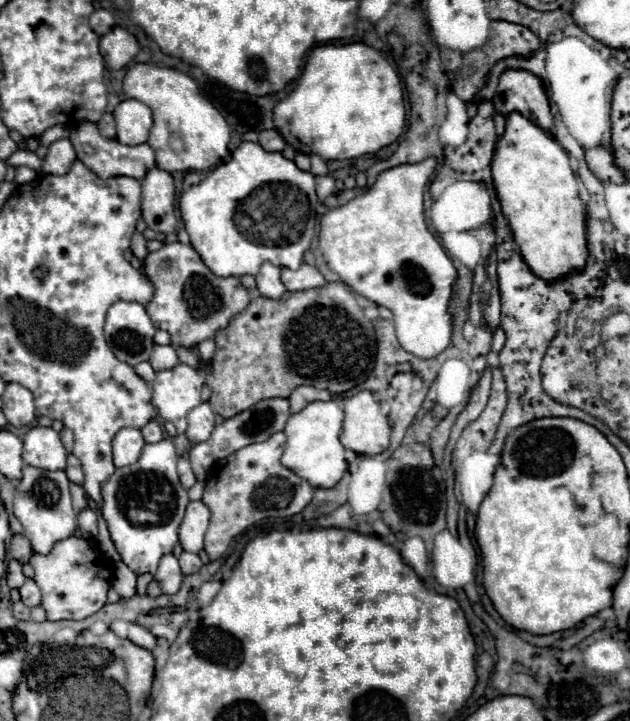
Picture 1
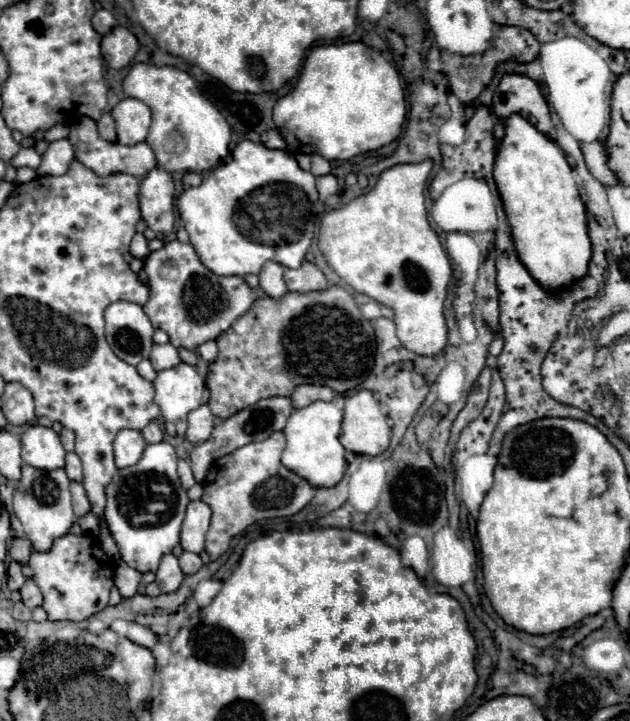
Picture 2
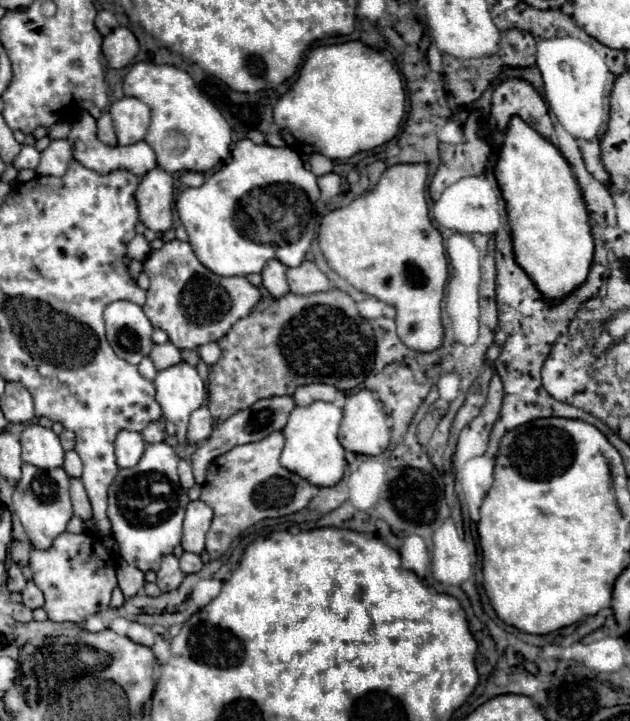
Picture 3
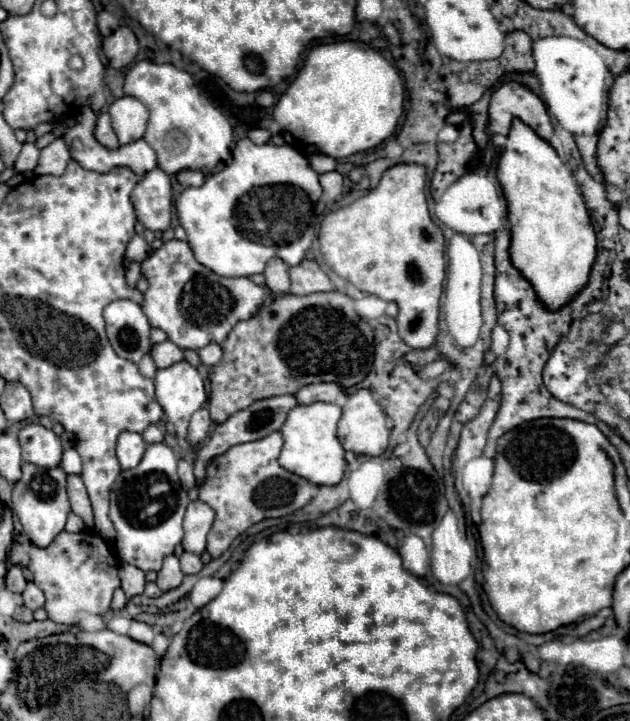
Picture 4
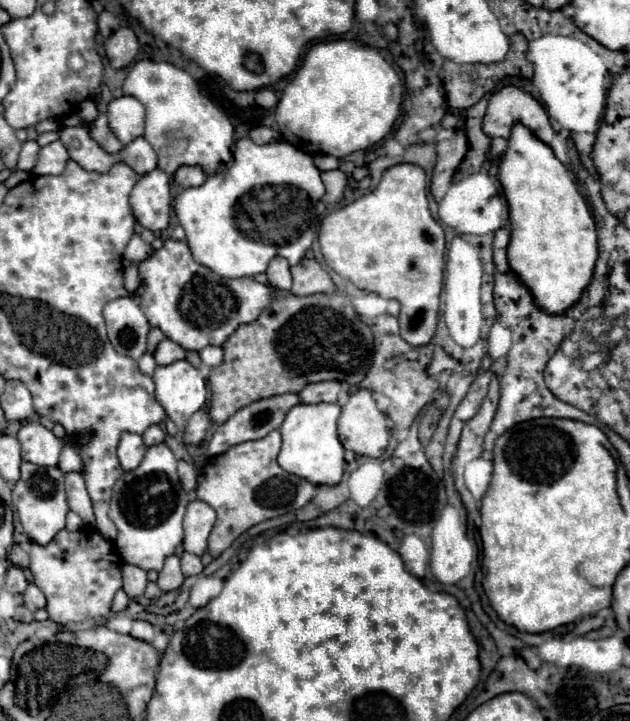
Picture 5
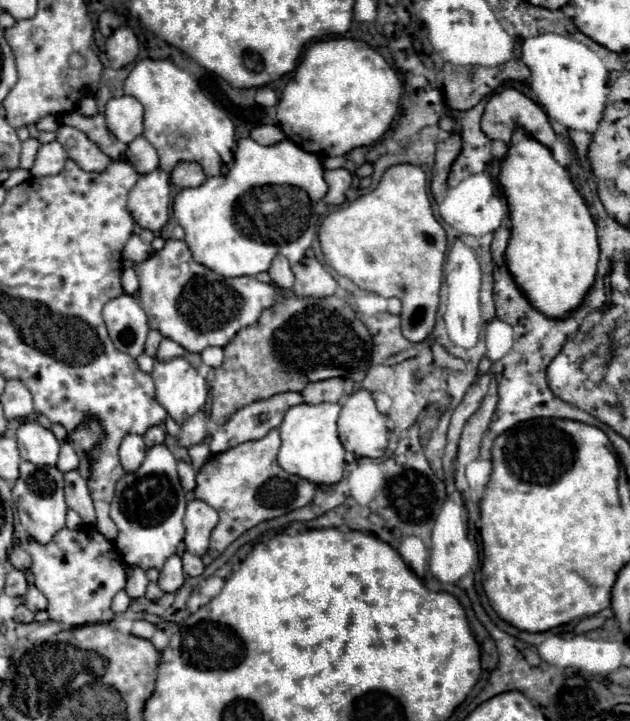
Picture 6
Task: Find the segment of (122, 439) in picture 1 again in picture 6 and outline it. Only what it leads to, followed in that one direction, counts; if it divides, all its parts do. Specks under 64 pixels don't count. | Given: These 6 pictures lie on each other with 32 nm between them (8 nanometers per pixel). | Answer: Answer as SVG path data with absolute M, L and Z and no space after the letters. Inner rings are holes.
M138 434L124 436L118 454L120 454L120 464L122 464L124 472L134 472L146 456L146 444L144 444L142 436L138 436Z

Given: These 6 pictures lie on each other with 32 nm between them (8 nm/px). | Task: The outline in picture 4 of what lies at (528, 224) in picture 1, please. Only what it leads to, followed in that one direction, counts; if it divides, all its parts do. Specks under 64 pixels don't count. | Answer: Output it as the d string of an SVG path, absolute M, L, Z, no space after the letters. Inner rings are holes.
M514 118L506 136L506 146L500 152L496 176L508 204L508 220L512 226L512 262L520 268L520 272L524 272L524 276L528 276L528 280L532 280L532 284L536 284L536 292L540 292L540 300L544 300L548 308L560 308L568 296L576 296L576 292L580 292L580 288L588 282L596 258L596 234L574 172L560 160L552 144L542 140L522 120Z

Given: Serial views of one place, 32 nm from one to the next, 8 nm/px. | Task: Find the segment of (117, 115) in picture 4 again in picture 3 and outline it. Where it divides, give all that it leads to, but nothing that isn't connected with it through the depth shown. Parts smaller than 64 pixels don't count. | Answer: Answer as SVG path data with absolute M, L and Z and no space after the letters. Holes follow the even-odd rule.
M122 98L110 108L114 130L120 144L136 144L144 140L150 124L150 108L138 98Z

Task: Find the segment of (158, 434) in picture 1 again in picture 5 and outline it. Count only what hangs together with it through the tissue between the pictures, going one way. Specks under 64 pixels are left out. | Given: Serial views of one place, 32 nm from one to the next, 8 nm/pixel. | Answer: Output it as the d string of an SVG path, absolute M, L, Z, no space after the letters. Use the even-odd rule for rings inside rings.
M158 424L150 426L150 428L142 434L146 446L152 446L152 444L160 444L160 442L164 442L164 436L166 436L166 432L164 432L162 426L158 426Z

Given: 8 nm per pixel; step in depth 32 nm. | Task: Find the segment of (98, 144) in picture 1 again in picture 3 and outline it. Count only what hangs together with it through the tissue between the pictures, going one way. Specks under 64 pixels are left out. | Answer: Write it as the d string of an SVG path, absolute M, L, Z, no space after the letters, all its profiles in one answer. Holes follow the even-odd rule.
M82 112L80 118L72 124L72 130L70 130L66 140L72 144L74 158L80 164L84 164L86 168L90 168L98 174L108 174L112 170L128 170L134 176L142 178L146 172L156 168L156 154L152 152L152 148L144 140L138 142L138 144L130 144L130 146L120 146L118 144L118 146L112 146L112 148L108 148L108 144L102 144L96 136L96 120L88 112Z

